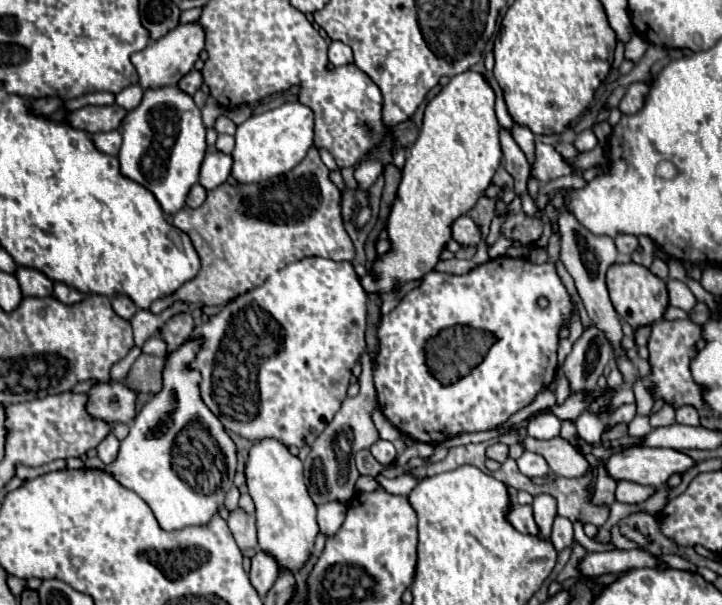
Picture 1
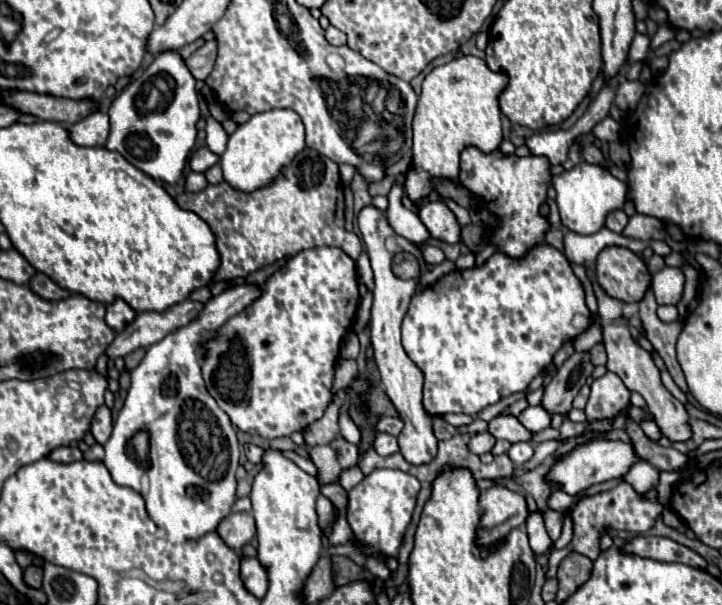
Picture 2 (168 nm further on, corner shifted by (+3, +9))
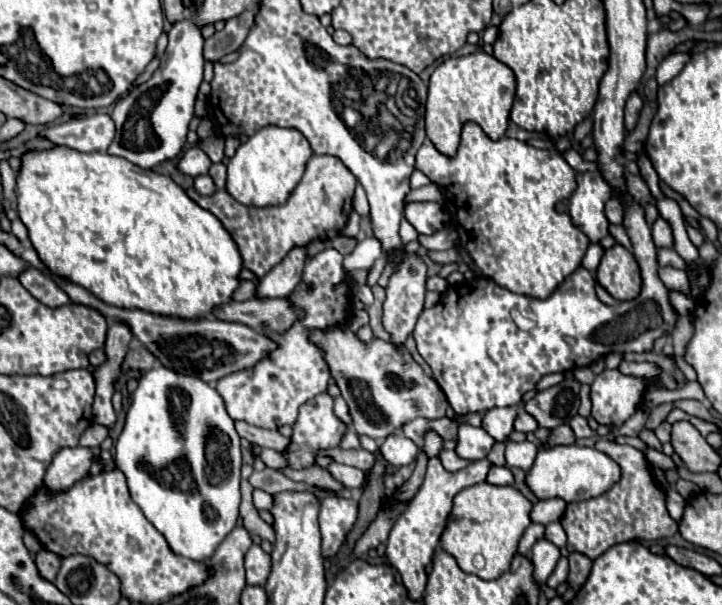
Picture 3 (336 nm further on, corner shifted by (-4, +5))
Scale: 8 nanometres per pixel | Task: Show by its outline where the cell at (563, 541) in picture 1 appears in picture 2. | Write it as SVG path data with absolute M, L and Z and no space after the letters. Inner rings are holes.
M547 510L547 512L545 512L545 526L547 526L547 532L549 532L551 540L555 542L555 540L561 536L563 514L561 514L561 512L555 512L555 510Z

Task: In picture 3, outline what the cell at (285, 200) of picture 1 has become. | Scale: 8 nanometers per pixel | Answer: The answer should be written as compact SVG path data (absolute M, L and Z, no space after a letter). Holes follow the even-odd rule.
M312 154L306 164L306 172L300 184L290 194L288 202L282 206L252 208L236 202L226 190L218 190L210 196L200 196L194 188L188 188L186 194L198 202L202 208L210 210L224 228L232 234L234 242L240 248L244 266L252 270L258 278L266 276L294 246L306 246L312 240L334 238L344 228L348 214L352 212L352 198L356 188L356 176L344 166L336 156Z

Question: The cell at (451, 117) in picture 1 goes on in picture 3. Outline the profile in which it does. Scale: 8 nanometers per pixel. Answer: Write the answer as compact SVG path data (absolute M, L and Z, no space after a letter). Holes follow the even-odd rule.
M478 50L468 56L444 60L430 76L426 102L426 134L442 154L456 154L460 128L466 122L476 122L482 130L498 140L504 136L510 108L516 92L514 72L496 60L492 54Z

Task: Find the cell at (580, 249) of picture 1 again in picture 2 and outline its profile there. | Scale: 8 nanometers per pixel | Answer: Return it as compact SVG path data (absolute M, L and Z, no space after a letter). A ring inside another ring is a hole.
M587 268L587 278L589 278L591 286L593 286L593 292L595 292L595 298L597 298L597 306L599 306L597 316L599 316L599 324L601 324L603 344L605 344L605 350L607 350L607 370L615 372L625 382L625 386L631 392L639 392L645 398L651 416L655 418L657 426L663 430L663 434L669 440L687 440L687 438L691 438L691 428L687 424L689 414L687 414L685 406L677 398L673 398L665 390L665 386L661 384L659 368L653 364L651 354L647 350L643 350L641 346L637 346L637 342L631 338L627 322L625 322L625 318L621 314L623 302L605 294L605 290L599 286L599 282L595 278L595 272L591 268Z

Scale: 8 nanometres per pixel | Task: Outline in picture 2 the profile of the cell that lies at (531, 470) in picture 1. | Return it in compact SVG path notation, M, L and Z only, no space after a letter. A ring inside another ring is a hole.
M517 442L511 446L511 450L507 452L509 458L515 462L515 464L525 464L533 458L533 444L527 444L527 442Z

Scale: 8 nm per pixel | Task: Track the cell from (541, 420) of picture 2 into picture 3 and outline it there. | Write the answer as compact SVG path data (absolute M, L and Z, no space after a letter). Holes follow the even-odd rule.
M520 410L516 420L514 420L514 430L518 430L518 432L534 432L536 428L538 428L538 424L534 422L534 418L530 418L530 414Z

